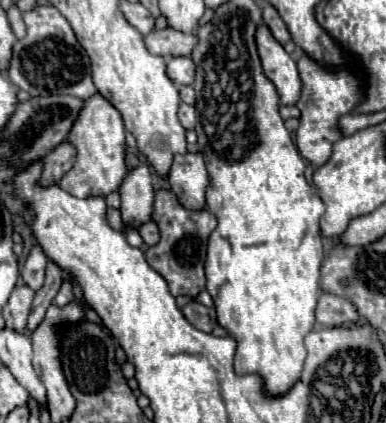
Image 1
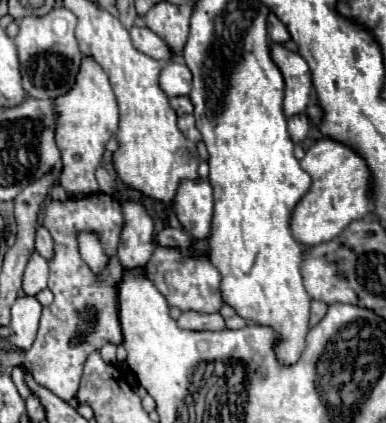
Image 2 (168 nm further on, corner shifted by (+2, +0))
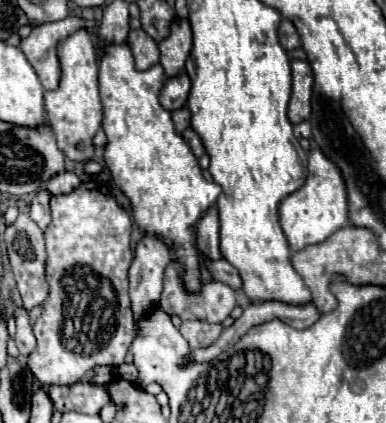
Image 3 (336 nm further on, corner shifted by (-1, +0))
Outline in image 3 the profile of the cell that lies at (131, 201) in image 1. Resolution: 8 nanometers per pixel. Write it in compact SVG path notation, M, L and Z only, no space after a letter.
M144 236L138 244L130 266L130 300L134 322L148 316L160 304L162 278L170 260L170 252L160 240Z

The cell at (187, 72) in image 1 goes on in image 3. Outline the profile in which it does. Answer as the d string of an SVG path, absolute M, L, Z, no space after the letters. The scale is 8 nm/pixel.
M182 72L182 74L166 80L166 84L160 92L160 104L168 112L184 108L186 100L188 100L188 92L190 92L190 78Z

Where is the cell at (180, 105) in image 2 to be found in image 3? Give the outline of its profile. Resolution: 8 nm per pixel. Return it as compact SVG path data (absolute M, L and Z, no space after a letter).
M180 108L172 114L172 120L174 120L174 128L178 134L182 134L188 126L190 126L190 112L188 108Z

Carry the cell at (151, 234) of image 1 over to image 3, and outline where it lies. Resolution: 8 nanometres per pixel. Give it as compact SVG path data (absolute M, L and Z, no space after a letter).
M216 260L214 264L206 264L206 262L204 262L204 266L210 270L210 274L212 274L214 280L224 282L224 284L228 284L228 286L234 288L234 290L240 290L240 288L242 288L242 278L240 278L238 270L236 270L230 262L226 262L226 260Z

